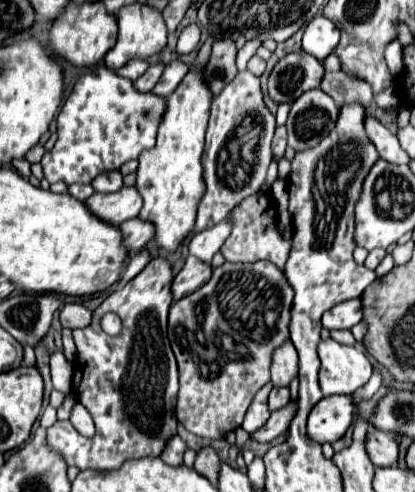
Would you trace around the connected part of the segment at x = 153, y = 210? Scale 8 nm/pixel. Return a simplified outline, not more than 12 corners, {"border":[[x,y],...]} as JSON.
{"border":[[190,67],[140,153],[138,217],[174,253],[204,197],[212,91]]}

